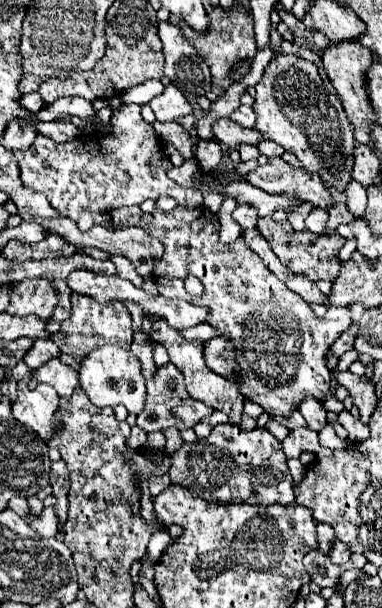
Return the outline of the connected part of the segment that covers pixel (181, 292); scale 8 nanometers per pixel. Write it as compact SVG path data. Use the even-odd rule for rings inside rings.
M177 205L173 211L159 211L159 209L155 209L153 213L143 213L139 207L119 207L119 209L109 211L109 217L111 217L111 223L113 223L111 229L121 229L121 227L145 227L145 231L151 231L151 235L163 243L163 247L165 247L163 257L157 259L157 267L153 269L153 279L157 281L159 293L161 293L163 297L167 297L167 299L185 299L185 301L189 301L189 303L193 303L193 305L201 305L201 307L207 307L207 309L209 309L209 315L207 315L205 323L209 323L211 327L215 327L215 329L221 333L223 339L227 339L227 341L233 343L235 359L237 359L237 365L239 365L239 367L235 369L235 373L239 373L241 379L243 379L243 381L237 383L237 387L239 387L239 393L241 393L245 399L251 399L253 403L261 405L269 415L289 415L291 411L295 411L295 409L299 407L299 403L301 403L305 397L315 397L315 399L319 399L319 401L325 399L325 395L327 395L327 391L329 391L329 383L331 383L331 371L327 369L329 347L335 343L337 335L341 335L343 331L347 331L347 327L351 327L351 323L353 323L347 307L333 307L333 305L329 305L329 315L325 315L323 319L315 317L315 313L311 311L309 303L305 303L301 295L297 295L295 291L291 291L289 287L285 287L285 283L283 283L281 279L277 279L277 275L273 275L273 273L263 265L263 261L259 259L259 255L253 253L249 247L245 247L245 241L243 241L241 237L239 237L235 243L229 243L229 245L221 243L221 241L219 241L219 217L217 217L215 213L211 213L207 207L203 207L203 205L201 205L201 207L195 207L195 209L187 209L187 207ZM187 275L195 275L195 277L203 283L203 295L201 295L201 297L193 297L193 295L187 293L187 289L185 289L185 279L187 279Z

